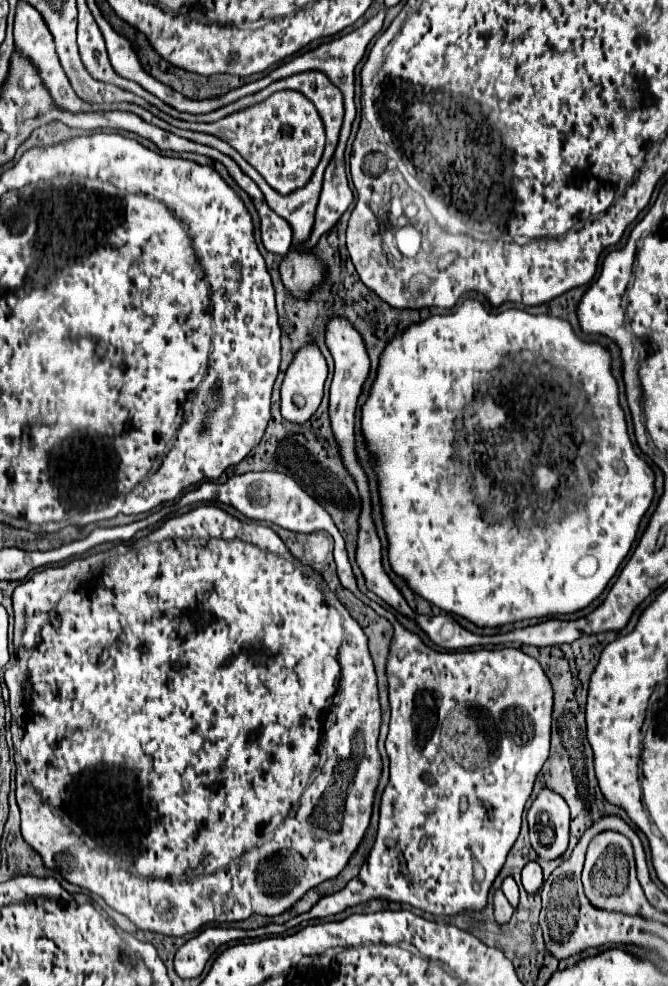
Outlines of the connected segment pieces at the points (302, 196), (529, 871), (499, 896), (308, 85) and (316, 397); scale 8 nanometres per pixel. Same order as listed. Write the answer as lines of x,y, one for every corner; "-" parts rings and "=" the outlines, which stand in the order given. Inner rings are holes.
318,166
310,178
310,182
300,188
298,192
292,192
288,196
264,196
268,206
282,216
284,220
290,222
292,230
294,230
294,240
296,244
304,242
308,238
308,232
312,230
314,224
314,212
316,212
316,204
318,204
318,196
320,196
320,188
322,188
322,174
324,174
326,166
=
528,862
522,870
522,886
528,894
534,894
542,886
542,868
538,862
=
502,890
494,892
494,918
498,924
504,924
510,920
510,916
514,914
514,906
506,900
=
310,70
310,72
300,72
300,74
294,74
294,76
288,76
284,80
278,80
274,84
270,84
268,88
256,92
256,94
250,94
246,98
240,98
232,104
228,104
228,114
232,112
238,112
242,108
248,108
252,104
258,104
262,102
266,96
278,92
278,90
296,90
296,92
302,92
306,98
312,100
312,104
316,106
316,110
320,112
322,120
324,120
324,126
326,126
326,154
334,154
336,150
336,144
338,144
338,136
340,136
340,128
342,128
342,120
344,120
344,98
342,98
342,92
328,80
326,74
322,72
316,72
316,70
=
316,344
302,346
296,354
292,364
286,370
284,382
282,382
282,416
290,422
306,422
320,406
322,402
322,390
326,380
326,360

